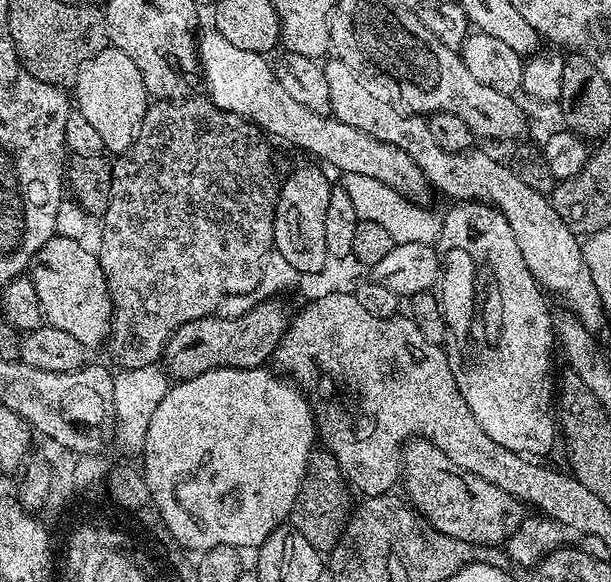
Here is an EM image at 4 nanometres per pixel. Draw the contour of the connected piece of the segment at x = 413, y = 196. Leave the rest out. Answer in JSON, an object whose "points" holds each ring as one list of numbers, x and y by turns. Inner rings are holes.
{"points":[[213,27,208,28,208,33,201,33,197,37,201,81,207,84,206,96,217,108,233,115,241,115,252,125,259,126,264,134,272,138,280,137,281,140,320,157,324,166,332,165,333,168,340,169,340,174,365,175,387,184,412,202,424,200,423,192,428,191,429,185,423,179,421,167,417,167,417,163,413,163,405,151,389,143,381,143,381,139,373,139,365,135,365,131,349,127,349,123,341,123,334,115,309,111,309,107,295,102,286,93,285,87,281,87,275,78,272,62,267,62,268,58,264,54,233,47,233,43,229,43,229,39,222,37]]}

